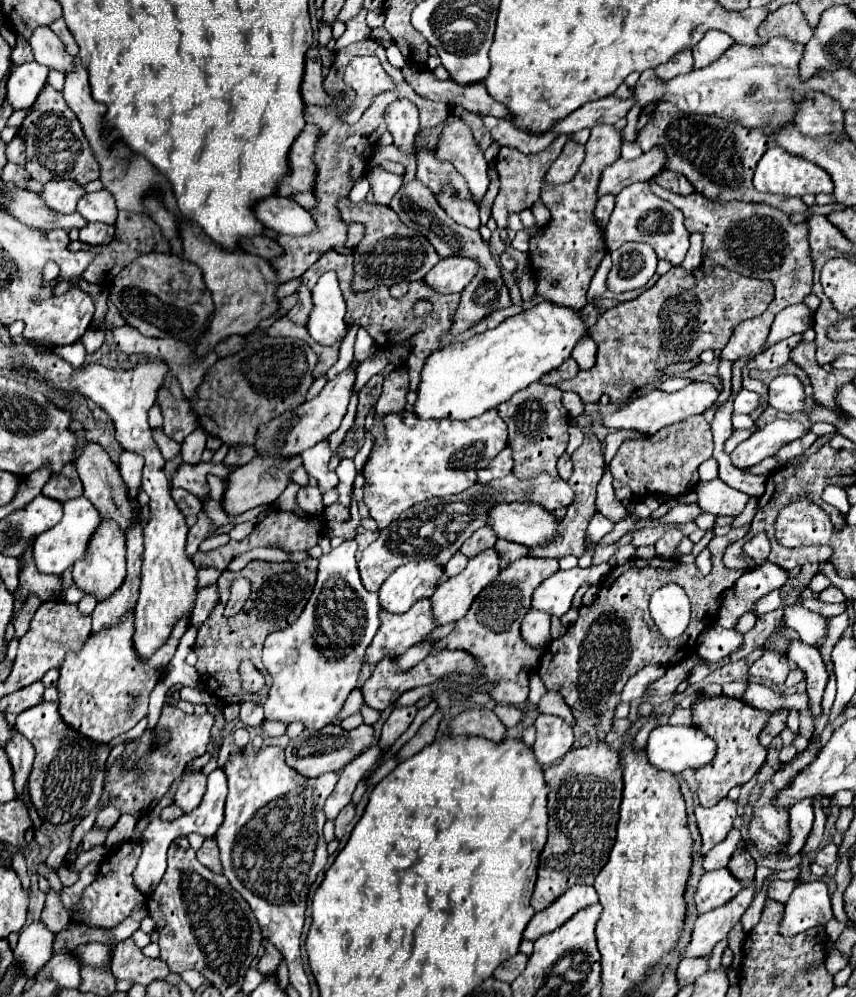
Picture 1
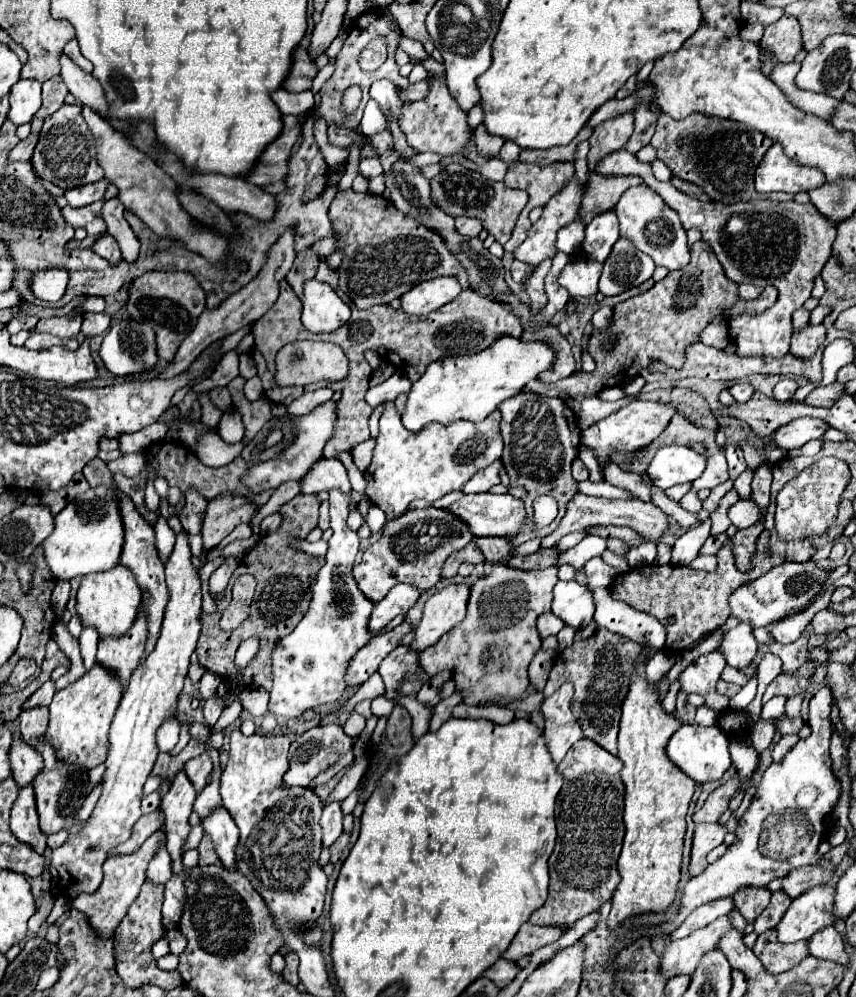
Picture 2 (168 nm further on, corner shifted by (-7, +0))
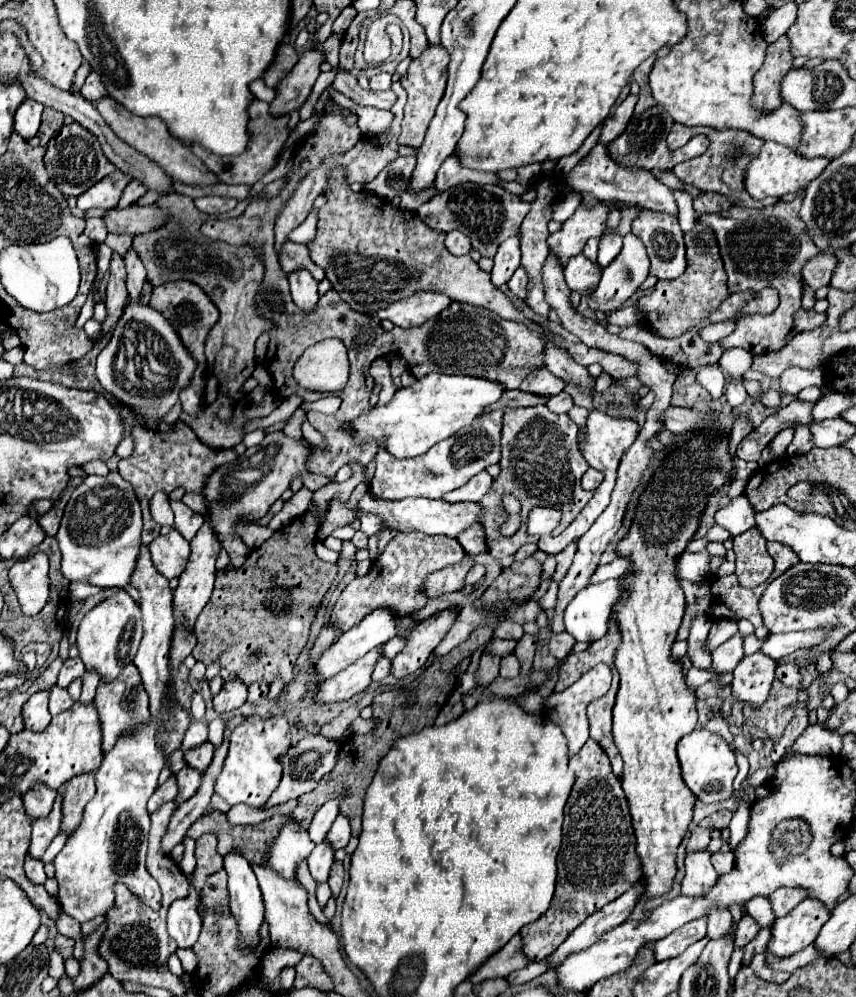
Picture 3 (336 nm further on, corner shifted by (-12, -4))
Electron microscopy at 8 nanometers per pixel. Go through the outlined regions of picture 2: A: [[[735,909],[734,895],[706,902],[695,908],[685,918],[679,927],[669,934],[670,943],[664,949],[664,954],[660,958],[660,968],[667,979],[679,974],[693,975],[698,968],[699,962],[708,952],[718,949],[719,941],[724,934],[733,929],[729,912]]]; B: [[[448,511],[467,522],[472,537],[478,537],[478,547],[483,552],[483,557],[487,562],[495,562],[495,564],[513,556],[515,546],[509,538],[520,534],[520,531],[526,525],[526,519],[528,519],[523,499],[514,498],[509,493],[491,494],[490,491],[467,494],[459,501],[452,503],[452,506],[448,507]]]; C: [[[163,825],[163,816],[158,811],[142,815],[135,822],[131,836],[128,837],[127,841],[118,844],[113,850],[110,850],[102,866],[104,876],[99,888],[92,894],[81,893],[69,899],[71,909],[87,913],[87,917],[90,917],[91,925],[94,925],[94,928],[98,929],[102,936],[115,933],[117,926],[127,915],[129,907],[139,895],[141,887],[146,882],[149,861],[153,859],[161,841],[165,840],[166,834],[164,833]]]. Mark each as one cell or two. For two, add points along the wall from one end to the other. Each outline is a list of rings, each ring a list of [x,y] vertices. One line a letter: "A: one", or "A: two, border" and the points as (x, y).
A: two, border (728, 915), (720, 915), (703, 927), (695, 929), (678, 939), (670, 940)
B: two, border (478, 537), (504, 536), (508, 539)
C: two, border (162, 828), (151, 833), (134, 851), (108, 856)

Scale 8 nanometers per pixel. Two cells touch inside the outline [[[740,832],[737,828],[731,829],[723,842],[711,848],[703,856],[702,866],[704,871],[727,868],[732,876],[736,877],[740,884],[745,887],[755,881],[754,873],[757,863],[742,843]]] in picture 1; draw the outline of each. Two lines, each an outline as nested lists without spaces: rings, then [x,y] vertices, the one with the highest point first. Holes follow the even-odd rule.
[[[737,828],[731,829],[723,842],[711,848],[711,850],[703,856],[702,866],[704,871],[726,868],[733,853],[737,850],[737,846],[742,844],[743,840],[740,832]]]
[[[744,843],[737,846],[737,850],[735,850],[726,866],[727,870],[740,881],[743,887],[755,881],[756,867],[757,863],[749,854]]]

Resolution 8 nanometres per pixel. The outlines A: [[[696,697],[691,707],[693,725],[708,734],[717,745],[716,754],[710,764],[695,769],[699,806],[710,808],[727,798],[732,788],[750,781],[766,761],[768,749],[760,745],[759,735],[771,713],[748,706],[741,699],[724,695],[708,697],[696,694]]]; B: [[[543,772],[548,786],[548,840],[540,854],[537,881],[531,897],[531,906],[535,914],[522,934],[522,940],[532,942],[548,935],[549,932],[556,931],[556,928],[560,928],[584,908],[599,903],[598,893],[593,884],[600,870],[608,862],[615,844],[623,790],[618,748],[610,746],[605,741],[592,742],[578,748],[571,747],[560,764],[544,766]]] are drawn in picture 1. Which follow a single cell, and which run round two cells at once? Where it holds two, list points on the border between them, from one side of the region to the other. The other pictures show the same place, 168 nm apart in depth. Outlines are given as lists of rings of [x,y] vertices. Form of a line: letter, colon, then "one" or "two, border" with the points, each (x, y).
A: one
B: two, border (592, 885), (573, 884), (550, 904), (535, 913)

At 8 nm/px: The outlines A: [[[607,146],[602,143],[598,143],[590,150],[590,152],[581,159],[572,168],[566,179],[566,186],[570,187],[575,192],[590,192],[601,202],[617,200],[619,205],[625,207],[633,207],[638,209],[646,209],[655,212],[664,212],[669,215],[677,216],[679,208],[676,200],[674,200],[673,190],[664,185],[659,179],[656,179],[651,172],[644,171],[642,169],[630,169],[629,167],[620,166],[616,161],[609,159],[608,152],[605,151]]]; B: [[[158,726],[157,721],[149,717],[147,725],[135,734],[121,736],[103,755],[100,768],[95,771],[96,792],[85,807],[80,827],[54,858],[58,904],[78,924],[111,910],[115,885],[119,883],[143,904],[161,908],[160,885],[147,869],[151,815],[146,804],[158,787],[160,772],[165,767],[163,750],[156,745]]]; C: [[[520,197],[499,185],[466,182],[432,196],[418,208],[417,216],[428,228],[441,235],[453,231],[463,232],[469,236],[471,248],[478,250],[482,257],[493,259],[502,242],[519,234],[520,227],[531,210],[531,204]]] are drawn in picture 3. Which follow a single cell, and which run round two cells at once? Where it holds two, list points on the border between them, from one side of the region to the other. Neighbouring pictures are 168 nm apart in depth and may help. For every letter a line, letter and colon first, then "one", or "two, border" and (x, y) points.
A: one
B: one
C: one

